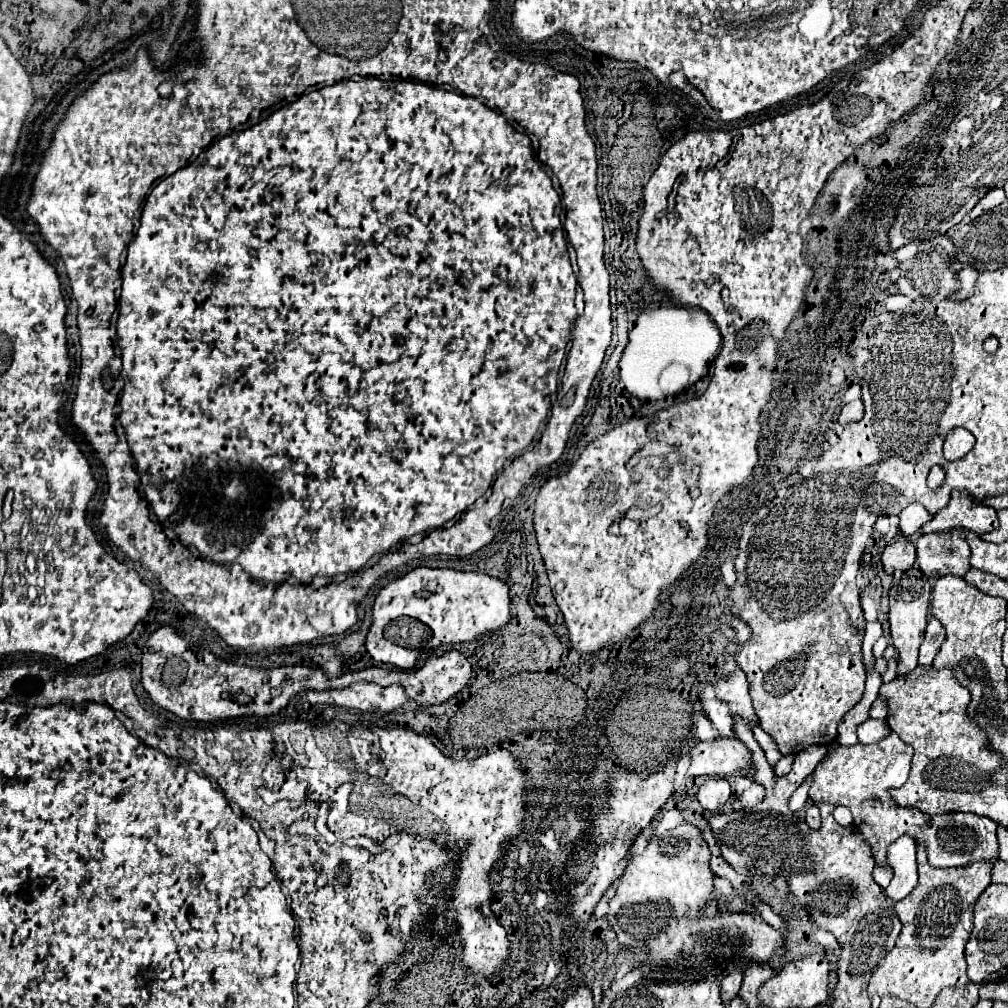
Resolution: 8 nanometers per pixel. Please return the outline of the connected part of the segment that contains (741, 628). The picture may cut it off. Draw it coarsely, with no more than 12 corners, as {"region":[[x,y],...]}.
{"region":[[733,618],[731,628],[739,644],[749,638],[749,628],[739,618]]}

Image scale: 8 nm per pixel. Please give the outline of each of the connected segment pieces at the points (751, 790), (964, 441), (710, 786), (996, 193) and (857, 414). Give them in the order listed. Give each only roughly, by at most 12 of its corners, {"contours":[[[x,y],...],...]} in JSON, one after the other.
{"contours":[[[751,784],[729,808],[741,810],[763,800],[763,786]],[[953,428],[943,444],[946,460],[962,458],[975,445],[964,428]],[[709,778],[695,796],[705,810],[715,812],[731,796],[729,782]],[[993,188],[969,212],[971,218],[1005,202],[1005,190]],[[853,400],[839,412],[839,424],[861,420],[863,402]]]}

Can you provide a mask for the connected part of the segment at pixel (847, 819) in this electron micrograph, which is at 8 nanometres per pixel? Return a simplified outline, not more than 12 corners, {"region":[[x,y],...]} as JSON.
{"region":[[837,806],[833,816],[842,826],[854,824],[851,812]]}

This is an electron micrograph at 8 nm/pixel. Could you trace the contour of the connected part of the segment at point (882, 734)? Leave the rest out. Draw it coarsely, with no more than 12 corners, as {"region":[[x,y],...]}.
{"region":[[869,718],[859,726],[859,742],[875,744],[891,734],[885,720]]}

